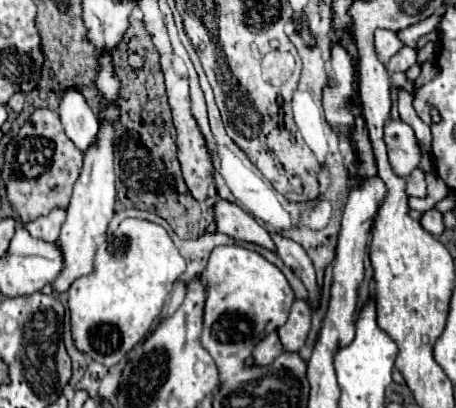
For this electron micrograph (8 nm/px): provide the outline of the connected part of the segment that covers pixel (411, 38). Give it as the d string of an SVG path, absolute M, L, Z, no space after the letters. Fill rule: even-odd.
M430 16L430 18L422 20L422 22L414 24L414 26L408 26L408 28L404 28L404 30L400 30L398 36L400 36L400 40L402 40L406 46L416 48L418 40L420 40L422 36L426 36L428 32L432 32L436 24L438 24L438 16Z

